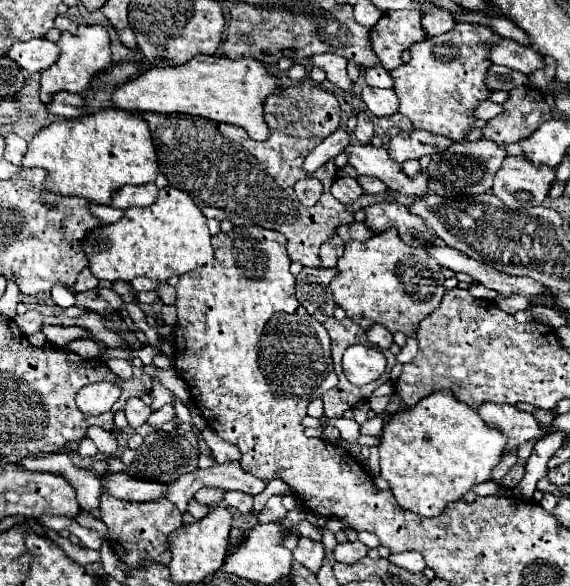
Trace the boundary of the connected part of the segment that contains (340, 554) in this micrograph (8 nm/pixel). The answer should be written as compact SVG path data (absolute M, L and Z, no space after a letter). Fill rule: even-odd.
M344 541L344 543L338 543L336 549L334 549L334 559L338 563L356 563L358 559L366 557L368 553L368 547L360 541L356 543L350 543L350 541Z

